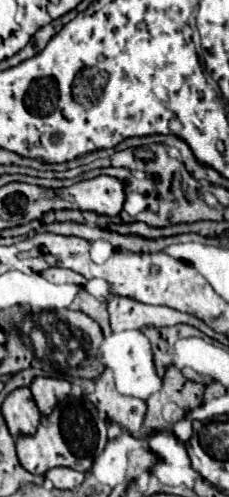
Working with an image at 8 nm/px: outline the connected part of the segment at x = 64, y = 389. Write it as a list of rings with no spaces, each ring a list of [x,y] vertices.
[[[52,377],[34,379],[30,385],[30,391],[42,415],[50,415],[58,403],[66,401],[72,395],[72,387],[68,381],[52,379]]]

